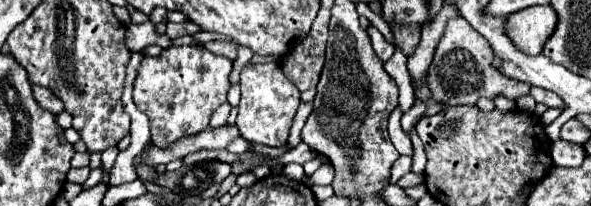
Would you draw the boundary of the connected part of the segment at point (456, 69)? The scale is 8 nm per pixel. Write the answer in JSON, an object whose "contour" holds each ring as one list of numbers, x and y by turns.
{"contour":[[452,18,446,26,446,32,436,48,434,62,428,70,428,88,432,94,432,102,452,108,452,106,464,106,464,104,476,104,480,98,494,100,496,96,504,96,508,100,518,100,520,96,530,94,530,88,526,82,512,82,512,78,504,78,496,66,492,66,492,60,496,54,492,54,492,46,464,22,464,18]]}

